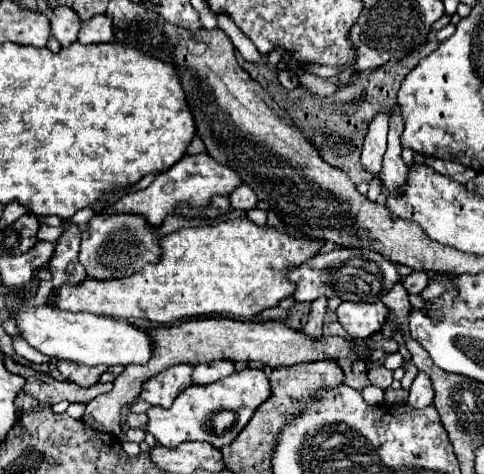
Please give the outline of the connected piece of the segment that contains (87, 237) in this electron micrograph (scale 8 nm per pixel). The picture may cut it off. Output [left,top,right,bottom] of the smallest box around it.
[78,214,162,278]

